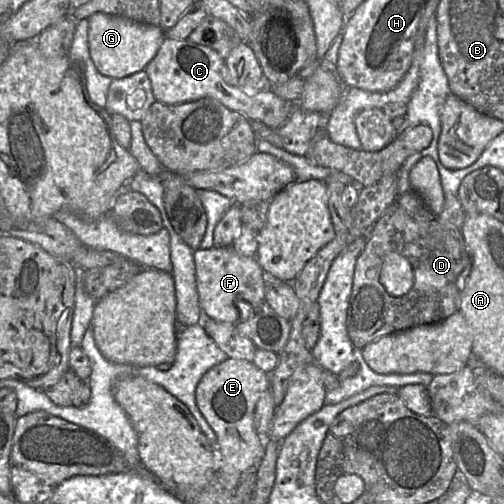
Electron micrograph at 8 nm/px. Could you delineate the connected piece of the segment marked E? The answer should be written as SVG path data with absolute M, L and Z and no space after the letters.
M227 358L210 368L200 379L196 386L196 404L216 434L216 447L218 449L218 479L226 489L234 489L241 476L247 470L258 469L265 453L265 441L260 437L254 426L254 410L262 394L270 389L270 374L259 369L253 361Z

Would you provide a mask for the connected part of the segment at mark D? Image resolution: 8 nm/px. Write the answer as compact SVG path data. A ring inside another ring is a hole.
M396 201L376 220L367 234L367 243L357 256L352 292L347 311L346 326L350 340L361 349L368 343L388 334L403 331L415 326L440 322L456 311L460 303L460 283L470 270L470 252L464 240L455 236L419 238L422 222L413 219ZM396 252L404 256L413 271L413 284L410 290L401 296L392 296L380 281L385 256Z

